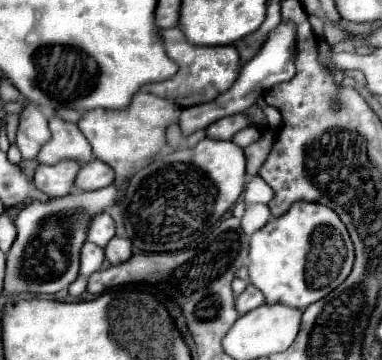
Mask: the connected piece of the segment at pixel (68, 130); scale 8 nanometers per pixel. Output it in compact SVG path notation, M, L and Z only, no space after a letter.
M53 115L49 119L49 129L51 129L51 139L43 145L43 149L37 155L39 163L55 165L59 161L69 159L69 161L77 161L77 163L85 165L93 159L91 145L81 135L81 131L75 123L61 121L59 117Z

